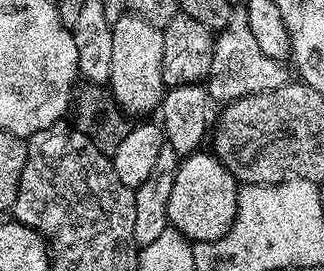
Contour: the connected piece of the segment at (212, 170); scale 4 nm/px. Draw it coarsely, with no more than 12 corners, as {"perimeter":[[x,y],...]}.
{"perimeter":[[216,155],[173,174],[169,224],[217,241],[237,214],[237,178]]}

